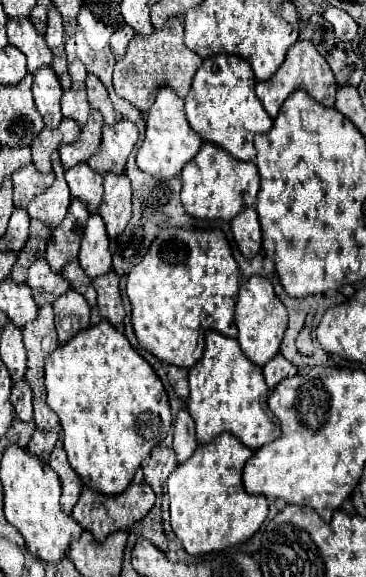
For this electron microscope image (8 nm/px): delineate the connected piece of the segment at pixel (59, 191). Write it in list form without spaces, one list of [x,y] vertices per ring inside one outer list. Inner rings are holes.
[[[58,151],[52,153],[52,171],[56,175],[54,183],[46,191],[36,195],[26,207],[30,217],[36,217],[36,219],[44,221],[50,229],[60,225],[60,221],[64,219],[66,209],[70,205],[70,189],[64,181],[64,167],[60,163]]]

